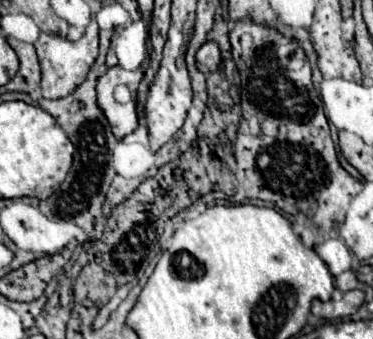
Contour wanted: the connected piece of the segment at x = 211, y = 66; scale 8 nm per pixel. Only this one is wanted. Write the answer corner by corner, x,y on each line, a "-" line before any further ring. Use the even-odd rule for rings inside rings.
209,40
209,42
205,42
205,44
197,50
195,58
197,58
197,68
199,68
201,72
213,72
213,70
217,70
219,64
221,64
221,50
219,50
217,42

